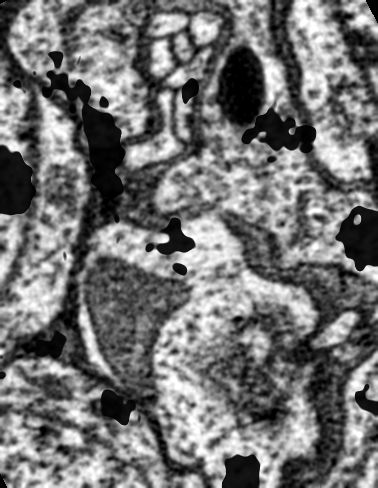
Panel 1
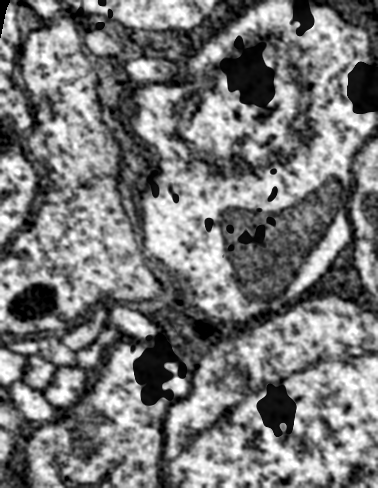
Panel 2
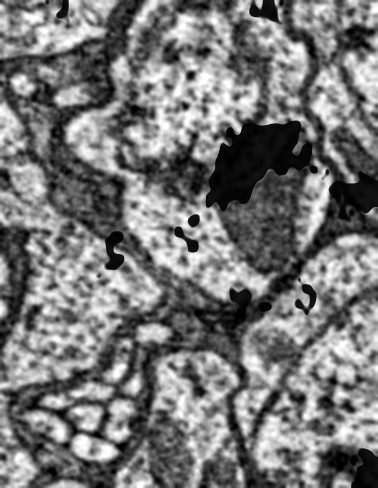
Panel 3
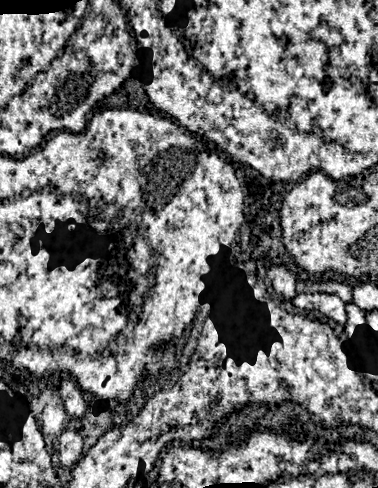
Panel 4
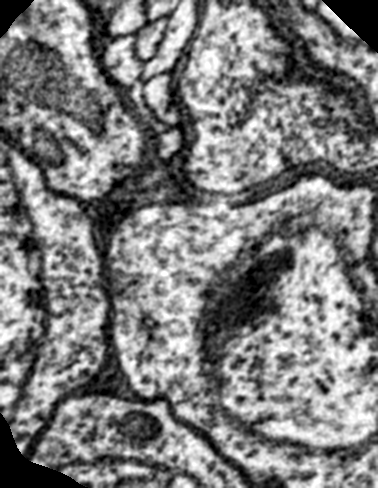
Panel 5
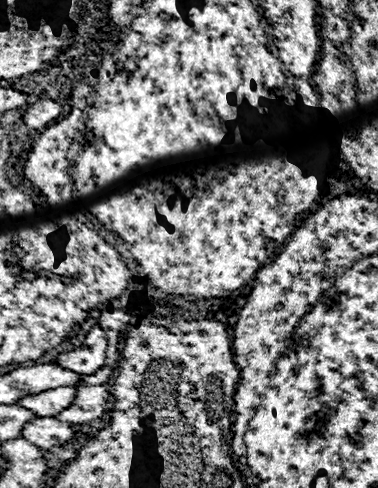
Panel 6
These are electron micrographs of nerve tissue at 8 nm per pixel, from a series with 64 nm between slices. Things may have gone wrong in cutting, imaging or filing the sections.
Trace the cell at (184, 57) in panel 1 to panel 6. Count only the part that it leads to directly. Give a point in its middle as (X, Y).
(43, 405)

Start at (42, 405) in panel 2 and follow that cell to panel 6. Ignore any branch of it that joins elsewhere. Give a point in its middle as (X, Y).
(46, 432)

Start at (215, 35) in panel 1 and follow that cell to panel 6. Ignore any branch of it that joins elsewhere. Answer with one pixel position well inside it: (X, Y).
(0, 423)

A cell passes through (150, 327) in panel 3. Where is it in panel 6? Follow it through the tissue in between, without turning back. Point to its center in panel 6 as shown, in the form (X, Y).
(113, 320)

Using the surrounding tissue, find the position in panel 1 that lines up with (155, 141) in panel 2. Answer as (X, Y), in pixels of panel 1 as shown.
(291, 279)

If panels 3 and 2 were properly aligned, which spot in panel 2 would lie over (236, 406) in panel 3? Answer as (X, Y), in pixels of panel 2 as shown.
(172, 413)

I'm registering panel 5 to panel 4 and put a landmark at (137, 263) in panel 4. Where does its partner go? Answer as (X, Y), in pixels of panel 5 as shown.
(249, 283)

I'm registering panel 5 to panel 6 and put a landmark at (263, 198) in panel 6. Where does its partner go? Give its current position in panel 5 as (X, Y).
(155, 314)

